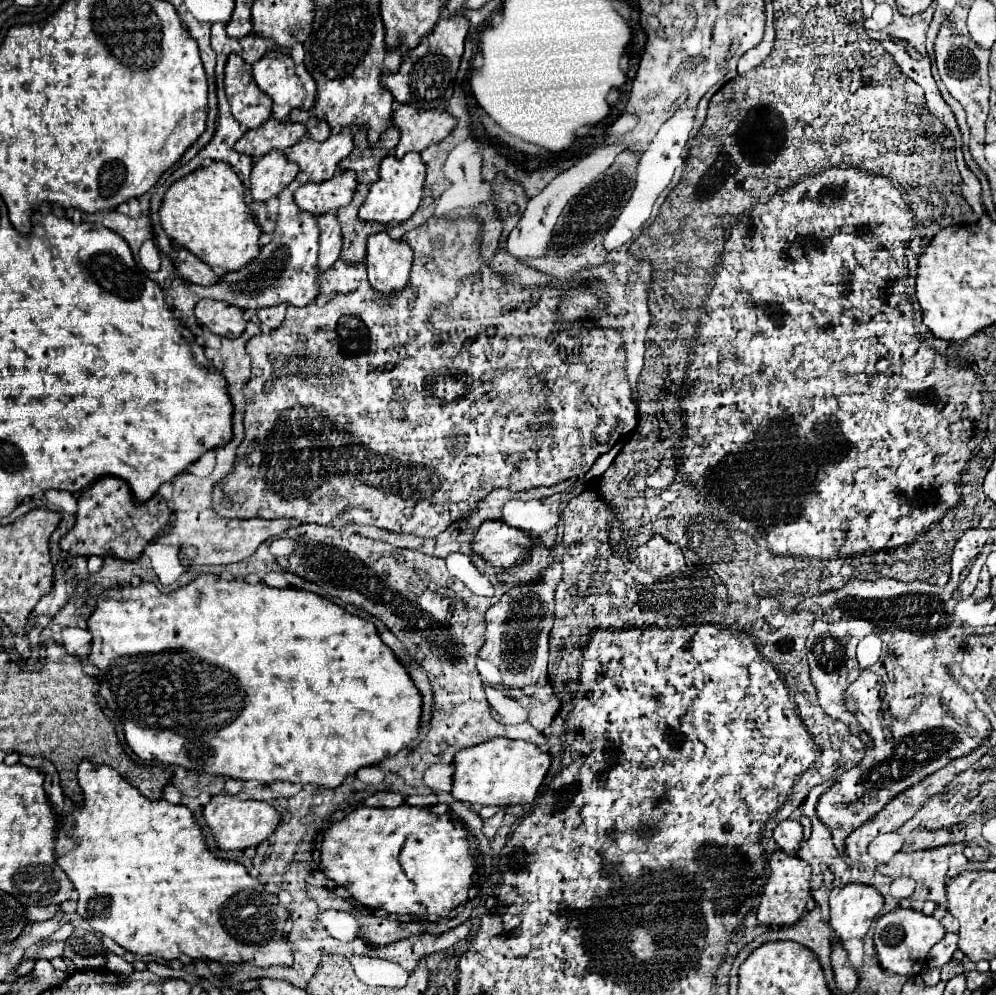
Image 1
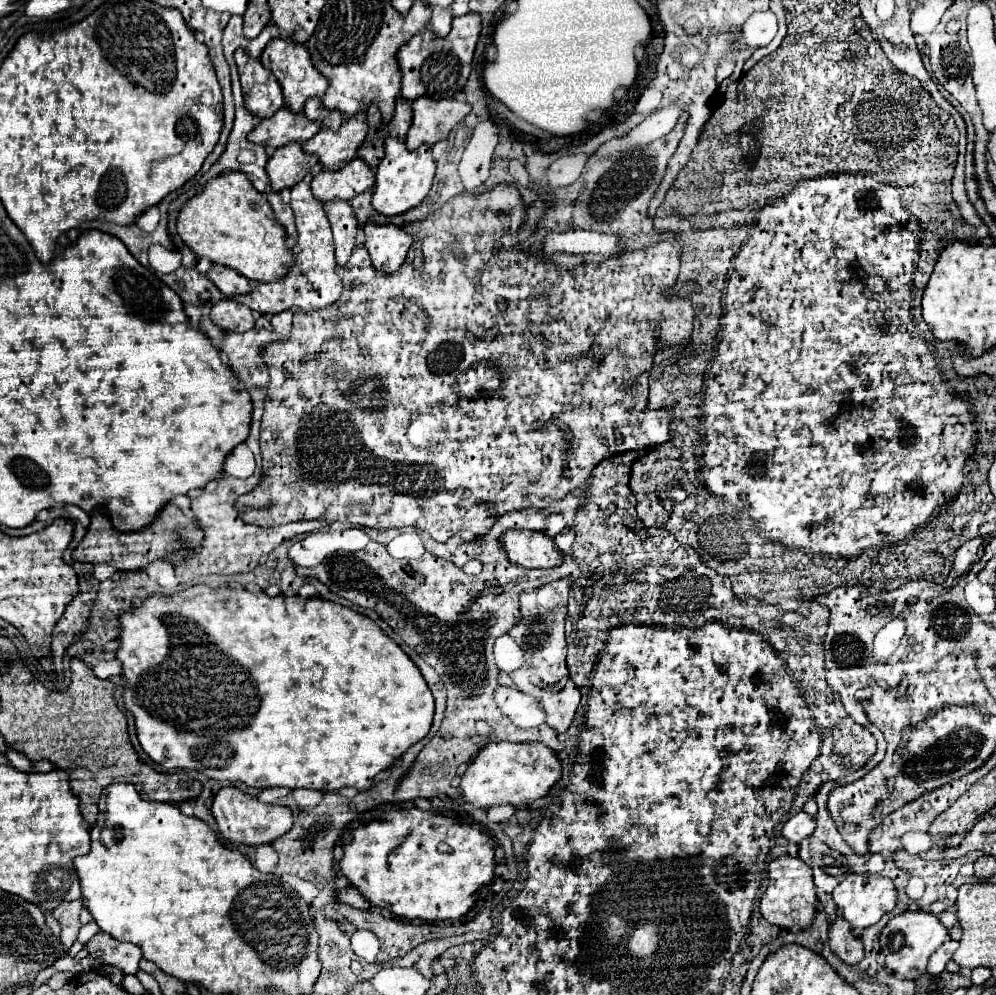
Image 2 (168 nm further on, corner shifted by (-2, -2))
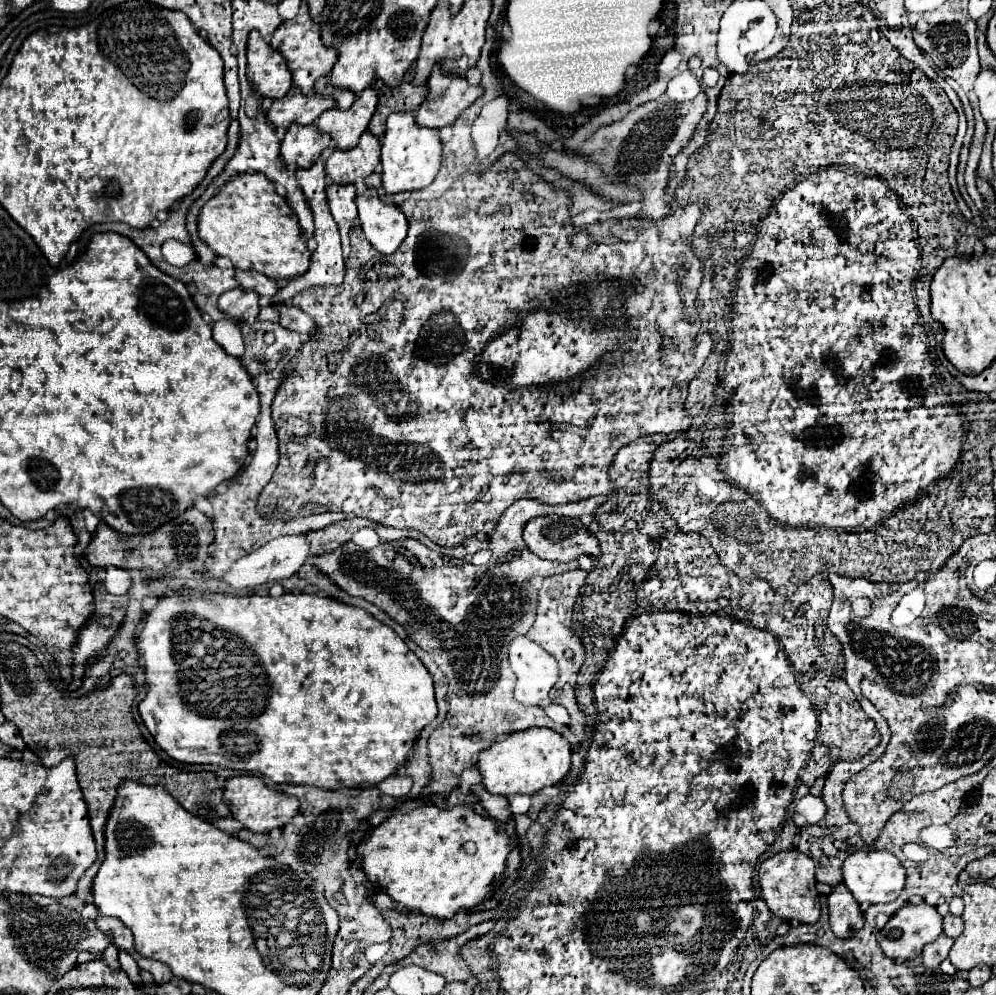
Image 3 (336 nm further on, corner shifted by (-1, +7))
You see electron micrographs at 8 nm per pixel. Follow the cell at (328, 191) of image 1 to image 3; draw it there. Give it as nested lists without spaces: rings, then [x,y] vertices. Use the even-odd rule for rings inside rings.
[[[367,129],[353,149],[333,149],[327,159],[327,175],[335,183],[353,183],[359,177],[369,177],[381,161],[381,143]]]

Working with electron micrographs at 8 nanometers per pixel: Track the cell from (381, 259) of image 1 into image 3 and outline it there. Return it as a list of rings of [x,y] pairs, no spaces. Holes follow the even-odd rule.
[[[365,189],[355,197],[361,229],[371,245],[383,255],[391,255],[407,235],[407,219],[397,205],[383,203],[377,189]]]

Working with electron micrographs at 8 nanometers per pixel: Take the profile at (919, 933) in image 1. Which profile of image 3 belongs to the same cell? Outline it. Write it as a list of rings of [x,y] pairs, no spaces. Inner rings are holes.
[[[927,903],[901,907],[879,931],[879,945],[889,959],[915,959],[941,933],[943,917]]]

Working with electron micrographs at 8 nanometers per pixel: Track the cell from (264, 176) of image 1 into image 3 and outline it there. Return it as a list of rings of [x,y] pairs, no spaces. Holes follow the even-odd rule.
[[[291,125],[281,143],[281,159],[287,165],[295,163],[301,169],[311,167],[311,161],[315,163],[321,155],[321,139],[323,149],[331,147],[331,135],[321,133],[315,125]]]

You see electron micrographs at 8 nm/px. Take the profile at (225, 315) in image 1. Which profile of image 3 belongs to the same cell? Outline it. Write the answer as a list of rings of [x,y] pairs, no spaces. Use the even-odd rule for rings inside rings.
[[[245,287],[225,291],[219,297],[219,309],[237,321],[253,323],[259,315],[259,295]]]

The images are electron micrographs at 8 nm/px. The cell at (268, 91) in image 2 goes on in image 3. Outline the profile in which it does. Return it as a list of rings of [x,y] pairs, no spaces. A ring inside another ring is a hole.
[[[257,31],[249,35],[247,59],[247,77],[255,93],[271,99],[287,95],[293,85],[287,61]]]

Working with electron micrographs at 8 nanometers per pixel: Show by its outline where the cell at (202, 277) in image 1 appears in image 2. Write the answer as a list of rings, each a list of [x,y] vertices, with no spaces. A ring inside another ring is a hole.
[[[212,266],[208,272],[206,272],[208,280],[212,280],[216,284],[216,288],[230,296],[230,294],[246,294],[250,292],[250,284],[246,282],[248,278],[244,278],[242,274],[234,272],[232,268],[224,268],[224,266]]]

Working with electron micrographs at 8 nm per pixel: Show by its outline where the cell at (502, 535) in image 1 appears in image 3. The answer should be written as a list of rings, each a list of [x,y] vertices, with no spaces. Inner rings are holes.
[[[547,515],[547,517],[535,517],[525,525],[523,531],[523,539],[527,543],[527,547],[541,559],[549,559],[549,561],[561,561],[561,563],[569,563],[581,555],[589,555],[589,557],[599,557],[601,549],[599,549],[599,541],[595,535],[589,533],[589,529],[579,521],[579,519],[571,519],[571,517],[559,517],[559,515]]]

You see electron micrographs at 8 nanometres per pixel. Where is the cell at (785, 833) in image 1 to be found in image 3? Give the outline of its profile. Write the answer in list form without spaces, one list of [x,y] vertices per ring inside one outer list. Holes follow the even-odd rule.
[[[809,793],[797,803],[793,821],[797,827],[809,827],[809,825],[815,825],[817,821],[821,821],[825,817],[825,813],[827,813],[827,807],[825,807],[823,799]]]

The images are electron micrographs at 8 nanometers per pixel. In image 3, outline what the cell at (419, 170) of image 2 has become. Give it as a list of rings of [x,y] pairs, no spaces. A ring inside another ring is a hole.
[[[399,111],[391,113],[387,117],[387,131],[381,141],[381,165],[383,165],[383,189],[387,193],[399,193],[399,191],[415,191],[427,187],[439,167],[441,167],[441,155],[443,145],[439,139],[439,129],[421,127],[415,121],[415,113],[411,111]]]

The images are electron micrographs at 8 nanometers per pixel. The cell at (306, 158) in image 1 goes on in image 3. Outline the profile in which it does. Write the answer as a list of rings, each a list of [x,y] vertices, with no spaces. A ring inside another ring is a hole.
[[[367,87],[365,91],[361,91],[361,95],[347,111],[341,111],[337,107],[325,111],[319,117],[317,127],[323,133],[329,133],[339,149],[353,149],[361,133],[367,129],[371,115],[375,113],[377,101],[379,101],[379,93],[373,87]]]

